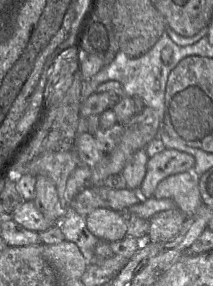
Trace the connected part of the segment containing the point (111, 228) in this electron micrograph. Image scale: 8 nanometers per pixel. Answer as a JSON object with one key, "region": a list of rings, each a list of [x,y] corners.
{"region":[[[97,208],[85,217],[89,231],[109,243],[127,236],[126,214],[108,208]]]}

